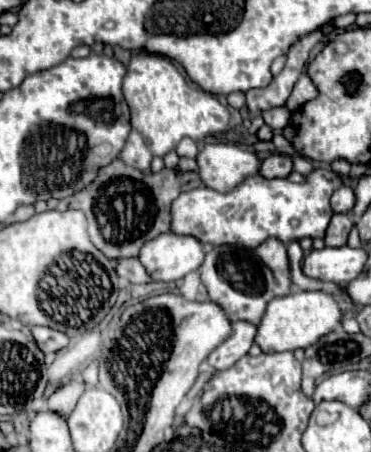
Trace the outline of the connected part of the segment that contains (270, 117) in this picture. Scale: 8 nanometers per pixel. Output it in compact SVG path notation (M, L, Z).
M287 108L269 110L269 112L263 114L263 120L265 120L265 124L269 124L271 128L281 130L281 128L285 128L285 124L287 124L287 120L289 120L289 110L287 110Z

